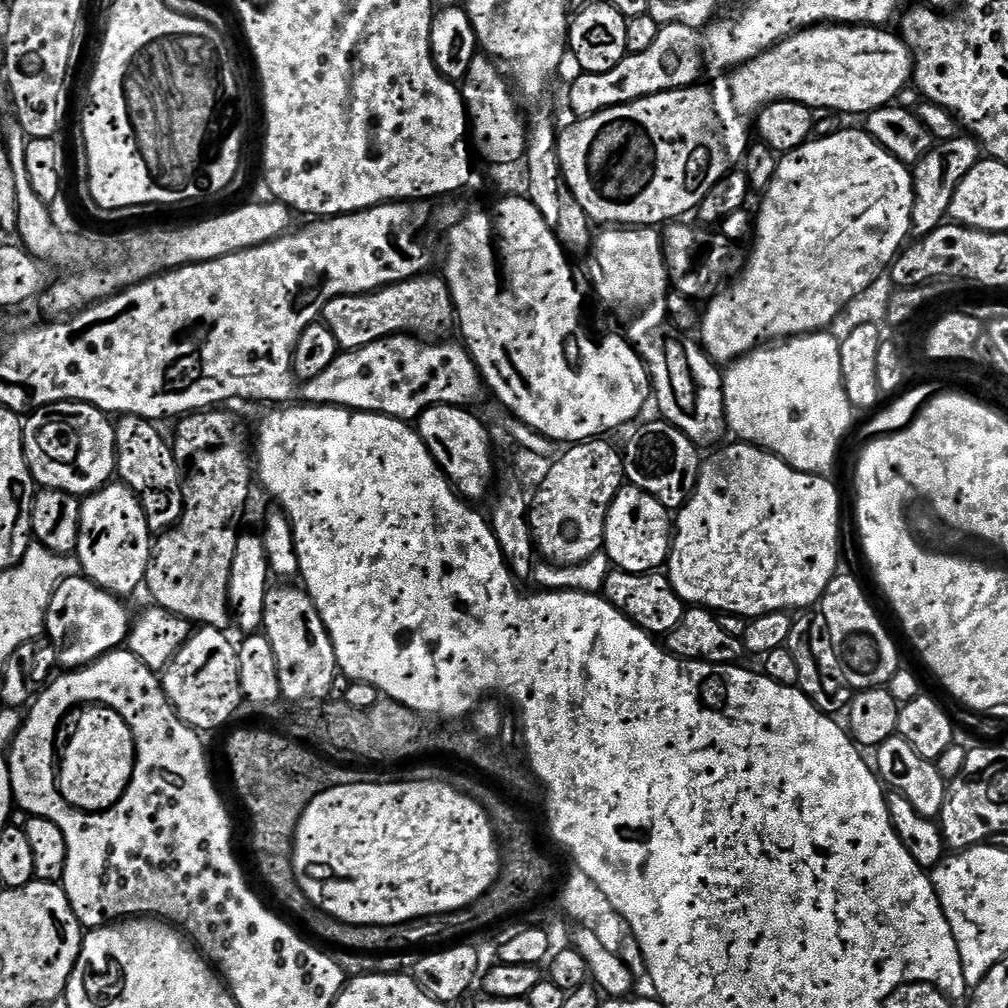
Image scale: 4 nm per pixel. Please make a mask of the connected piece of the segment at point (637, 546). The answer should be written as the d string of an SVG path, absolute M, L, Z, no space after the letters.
M625 486L608 511L603 551L619 571L654 572L667 565L673 535L674 520L662 502L644 489Z

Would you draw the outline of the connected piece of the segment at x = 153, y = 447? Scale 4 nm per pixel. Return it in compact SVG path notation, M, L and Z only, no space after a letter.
M122 416L115 421L116 476L136 495L153 533L167 532L180 521L184 511L182 473L176 465L176 455L169 441L159 432L157 425L146 418Z

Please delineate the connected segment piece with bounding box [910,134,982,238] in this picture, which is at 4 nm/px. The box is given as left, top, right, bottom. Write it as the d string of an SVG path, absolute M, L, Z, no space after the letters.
M959 134L953 140L939 141L930 151L911 165L914 186L914 210L912 211L912 236L923 238L945 223L948 207L954 198L954 190L968 171L982 159L982 149L968 134Z

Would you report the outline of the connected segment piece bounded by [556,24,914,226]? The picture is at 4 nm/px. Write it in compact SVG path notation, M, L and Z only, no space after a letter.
M818 24L811 28L803 28L801 32L795 32L792 36L788 36L785 40L780 41L780 43L775 44L770 51L764 52L760 56L755 56L750 62L741 64L738 68L733 68L727 73L727 75L720 74L715 77L716 81L713 82L712 88L700 88L701 86L693 86L690 88L675 88L672 92L659 92L653 96L644 96L640 100L632 100L628 104L619 104L613 108L607 108L602 110L598 114L593 116L586 116L577 119L576 124L572 124L568 129L561 131L559 133L558 139L556 141L556 149L558 150L558 162L560 163L560 169L564 175L564 181L570 186L570 190L574 194L574 198L578 198L578 206L582 206L582 210L586 210L589 220L592 221L593 225L596 226L664 226L669 222L679 221L681 218L687 214L695 213L697 206L702 202L702 198L706 198L706 194L710 194L710 190L713 186L718 186L718 182L721 178L728 175L729 172L733 171L745 159L745 152L747 152L750 145L750 138L748 135L754 132L754 125L757 123L757 116L760 115L760 111L765 105L770 105L772 103L778 103L780 100L793 100L795 103L805 104L806 107L819 110L819 108L833 108L836 112L861 112L861 114L867 114L878 110L879 108L885 108L888 104L893 103L897 99L896 95L903 90L904 87L909 87L910 81L914 76L914 61L912 59L912 51L909 50L908 45L904 43L903 39L895 31L887 32L889 29L884 26L869 26L867 24Z

